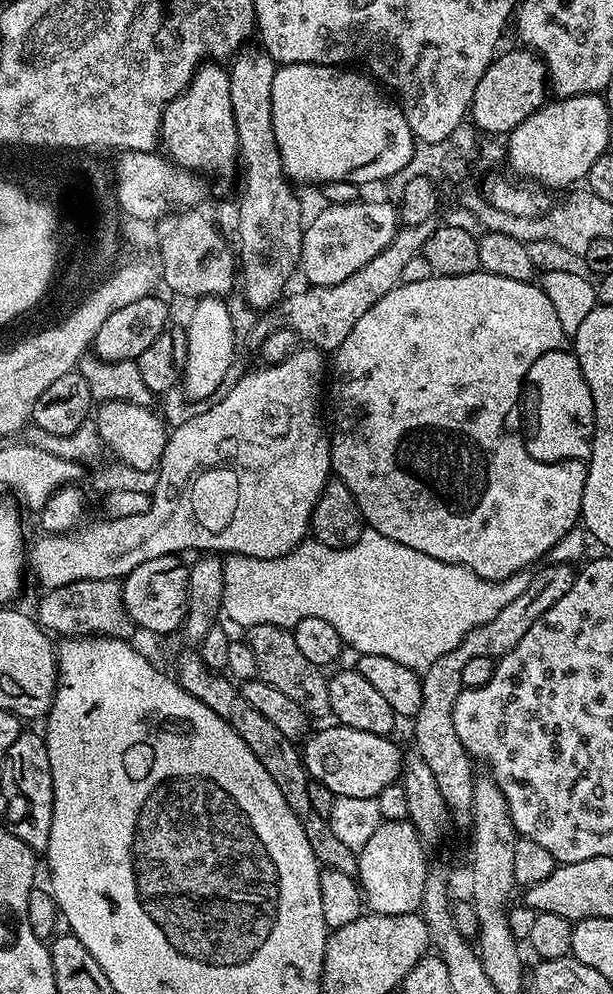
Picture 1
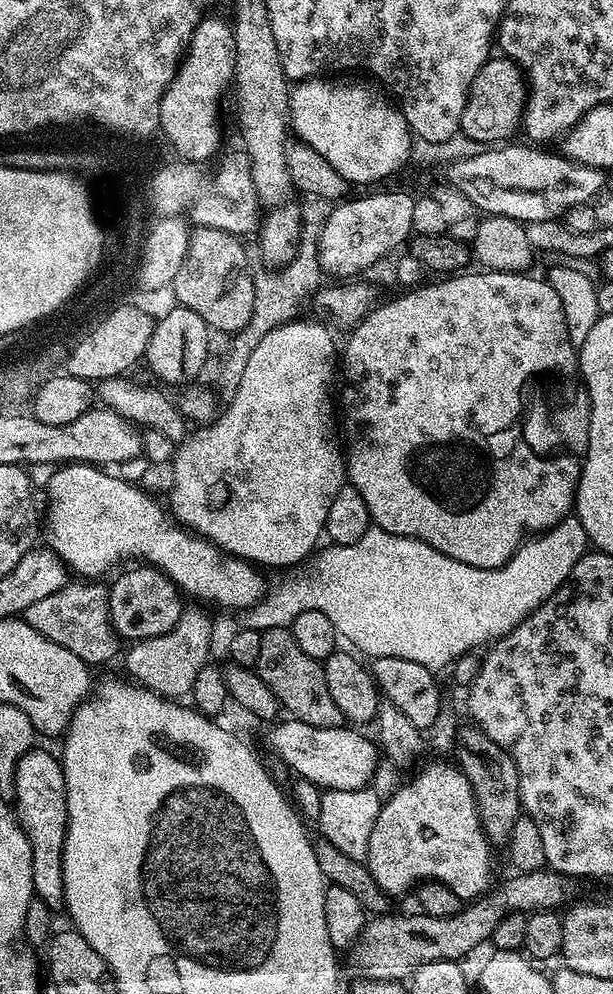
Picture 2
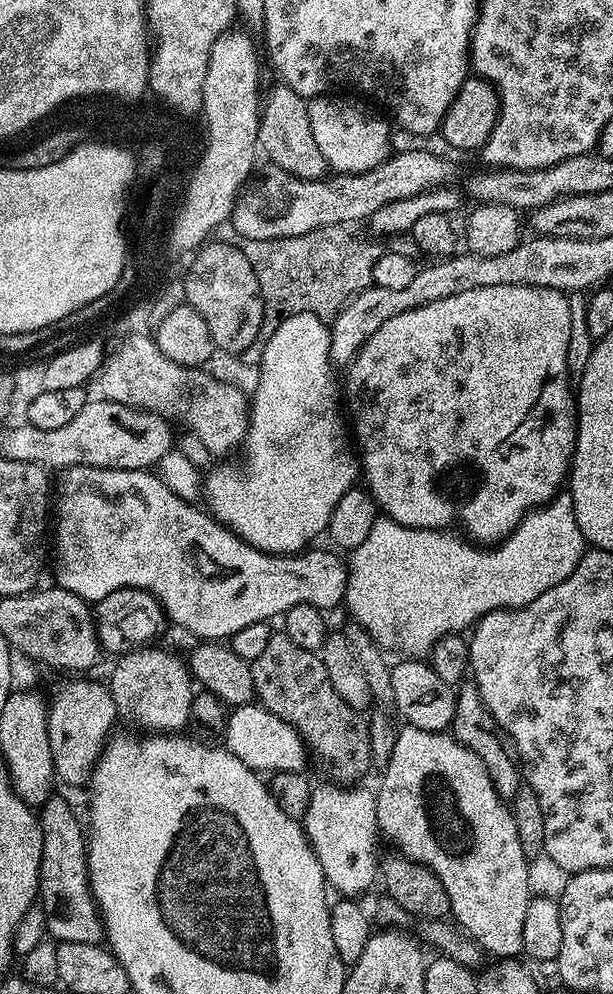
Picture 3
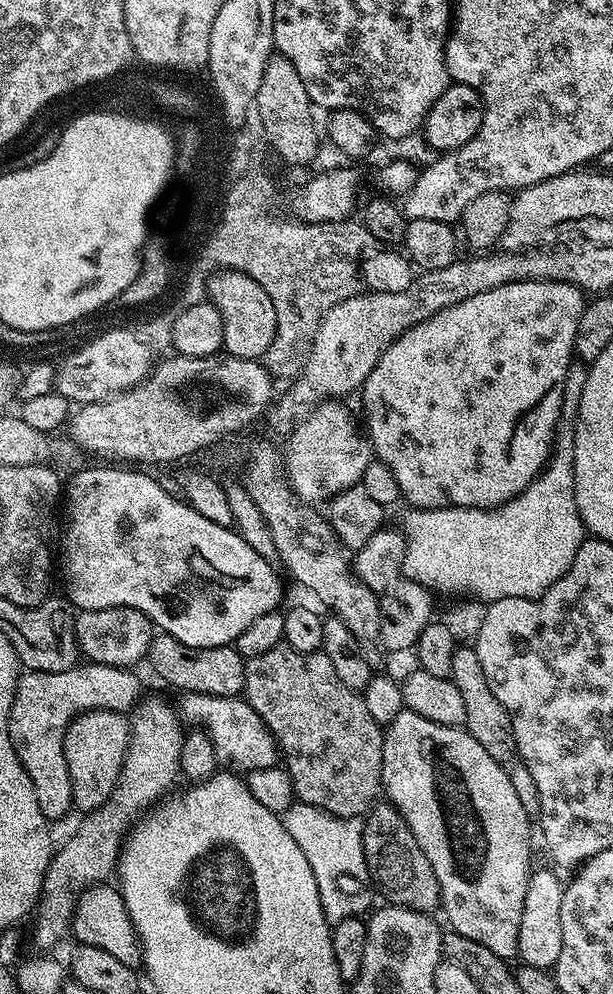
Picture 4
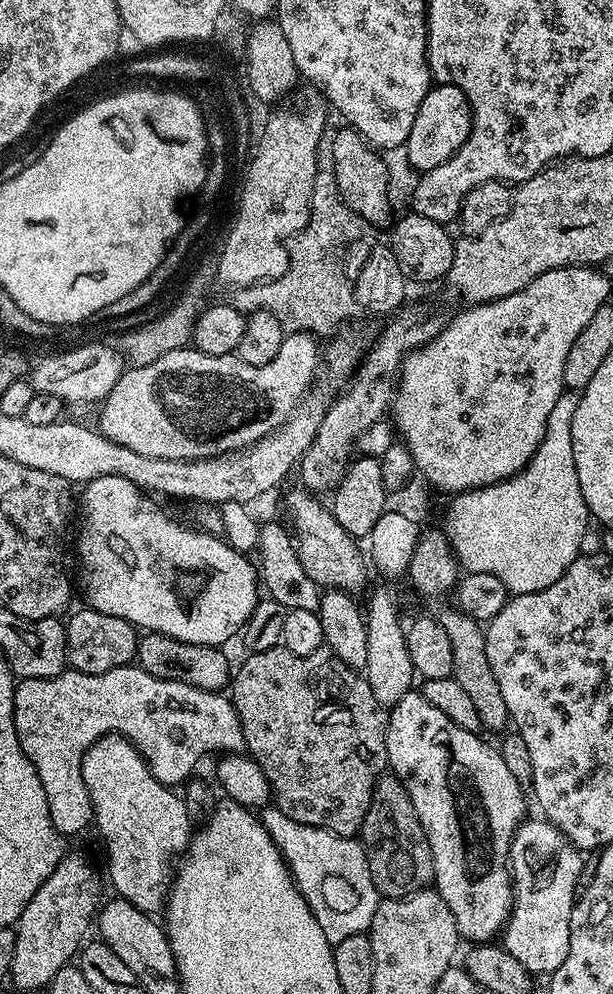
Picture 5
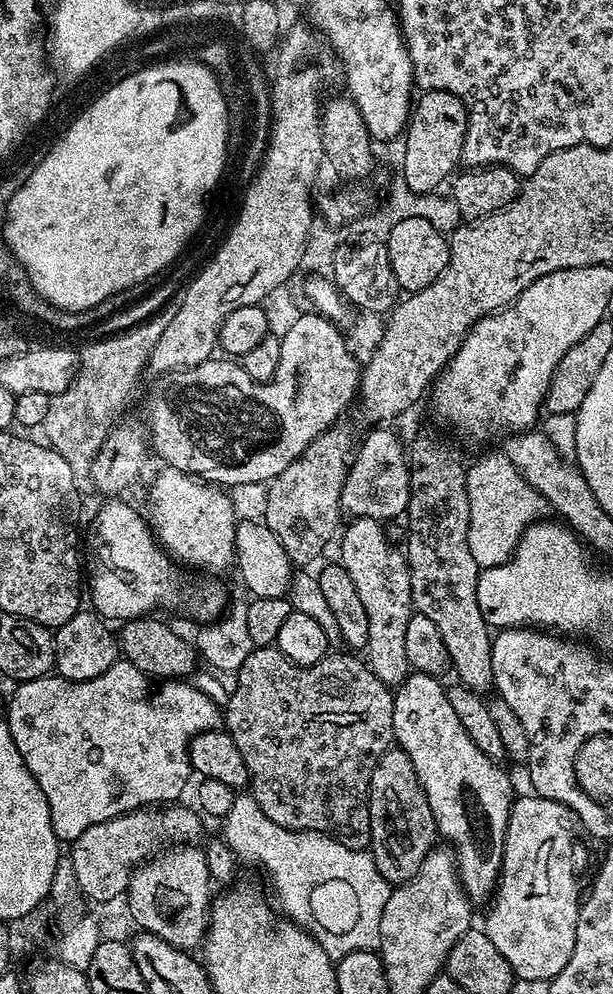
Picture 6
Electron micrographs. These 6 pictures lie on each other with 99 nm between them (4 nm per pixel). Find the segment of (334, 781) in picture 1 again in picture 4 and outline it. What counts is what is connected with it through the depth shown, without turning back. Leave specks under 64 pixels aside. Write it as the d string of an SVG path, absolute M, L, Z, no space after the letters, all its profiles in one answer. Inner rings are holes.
M193 692L181 695L179 698L181 700L180 704L178 703L178 711L181 717L189 725L192 723L192 726L199 726L207 732L212 739L216 759L221 765L231 766L233 769L244 768L245 773L277 767L276 739L270 734L266 722L262 722L262 718L254 714L247 700L230 696L204 696Z

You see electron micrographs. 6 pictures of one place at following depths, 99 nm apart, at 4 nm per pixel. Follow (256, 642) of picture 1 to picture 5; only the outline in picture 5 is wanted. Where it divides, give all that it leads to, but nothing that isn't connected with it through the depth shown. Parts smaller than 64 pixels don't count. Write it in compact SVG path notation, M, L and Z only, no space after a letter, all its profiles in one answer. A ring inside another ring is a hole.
M277 646L270 650L253 652L245 657L240 668L238 664L230 681L230 699L240 719L247 755L256 760L258 766L262 766L262 770L272 787L272 800L275 808L282 814L286 814L286 818L294 818L294 822L302 822L306 826L314 826L315 828L324 828L336 836L355 837L366 818L366 810L370 810L370 798L374 794L376 783L379 782L381 776L385 775L388 768L388 755L386 754L388 712L385 705L380 704L374 698L374 692L370 690L368 681L357 669L347 668L339 658L327 650L299 656L298 654L290 654L290 650L286 650L283 646Z

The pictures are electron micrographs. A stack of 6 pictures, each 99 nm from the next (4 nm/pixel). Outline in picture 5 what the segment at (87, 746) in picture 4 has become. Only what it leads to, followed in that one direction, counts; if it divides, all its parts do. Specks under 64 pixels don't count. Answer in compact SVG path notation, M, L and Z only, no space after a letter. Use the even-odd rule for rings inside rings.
M103 736L84 751L82 782L86 782L86 790L90 794L94 828L100 831L101 838L108 843L107 883L108 880L112 883L116 891L113 893L119 899L130 902L138 910L156 914L159 908L161 911L165 907L168 890L174 879L174 861L188 851L188 841L194 835L194 820L188 815L187 806L179 795L172 793L175 791L169 785L159 784L155 780L140 751L125 736Z

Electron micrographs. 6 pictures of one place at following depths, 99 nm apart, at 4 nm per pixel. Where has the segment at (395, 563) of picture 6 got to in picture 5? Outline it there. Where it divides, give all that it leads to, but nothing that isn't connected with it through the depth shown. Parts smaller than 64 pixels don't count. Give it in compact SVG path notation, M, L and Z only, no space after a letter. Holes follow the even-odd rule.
M380 588L372 597L366 600L366 619L368 622L368 645L366 646L366 666L362 675L368 681L374 698L385 706L397 704L406 693L413 691L414 673L410 654L406 650L405 625L400 625L400 608L396 600Z

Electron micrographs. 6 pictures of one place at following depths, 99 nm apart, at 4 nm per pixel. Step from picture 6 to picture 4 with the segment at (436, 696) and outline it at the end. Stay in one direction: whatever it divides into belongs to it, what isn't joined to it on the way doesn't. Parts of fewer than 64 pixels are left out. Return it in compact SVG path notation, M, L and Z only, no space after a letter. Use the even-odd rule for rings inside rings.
M410 711L399 712L384 728L384 749L382 750L382 792L387 803L392 804L406 818L406 826L410 826L410 834L418 838L418 846L422 846L422 854L434 866L434 878L438 878L440 887L440 902L442 912L448 915L451 931L462 934L466 938L474 938L474 942L482 942L486 950L498 954L498 958L511 961L518 953L518 926L522 922L522 906L526 902L526 890L528 889L528 877L532 864L532 832L534 836L534 824L530 821L530 814L526 806L518 798L514 790L514 782L509 769L499 764L463 727L451 728L442 726L438 722L430 722L430 718L422 718L422 714L414 714Z

